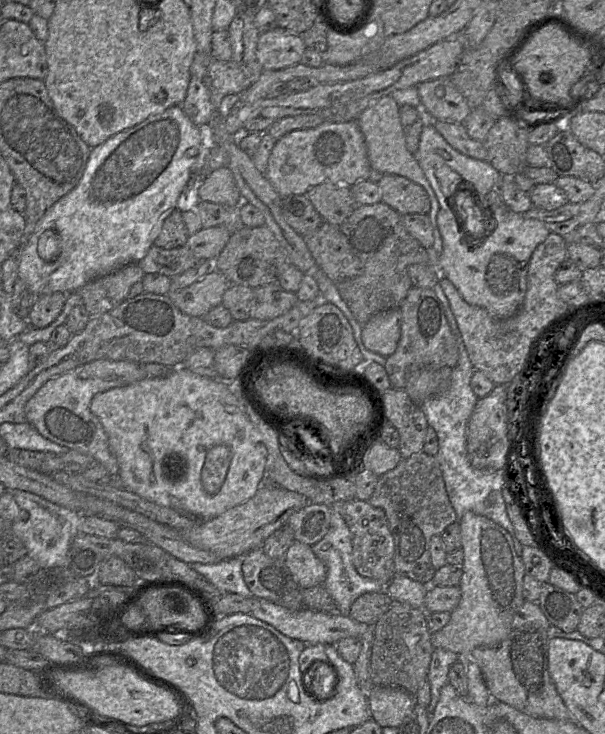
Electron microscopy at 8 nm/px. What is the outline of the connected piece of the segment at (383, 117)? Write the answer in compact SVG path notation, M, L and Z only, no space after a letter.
M389 95L389 96L384 96L380 98L378 101L372 103L368 108L366 108L358 117L357 119L357 124L364 136L367 150L368 150L368 158L370 162L370 166L373 172L378 172L382 175L386 174L395 174L399 176L403 176L416 184L422 186L424 190L427 192L427 195L430 200L430 211L429 211L429 219L430 223L433 229L433 236L434 236L434 242L433 245L430 249L433 259L435 261L435 266L436 266L436 261L440 254L442 253L442 238L438 229L437 225L437 214L439 211L439 202L437 200L437 197L430 186L430 183L428 182L423 170L421 169L418 160L416 158L415 154L412 154L409 152L409 150L406 147L406 141L403 133L403 128L401 125L400 121L400 114L399 114L399 105L395 102L395 100Z

